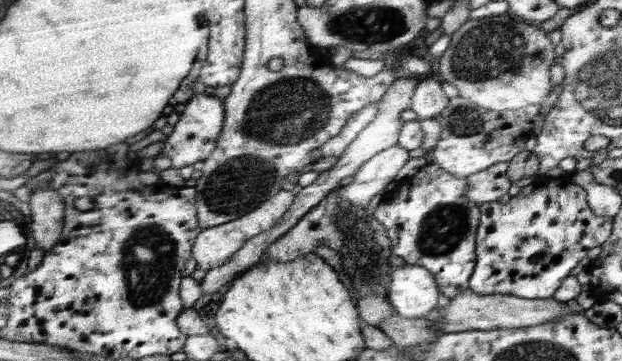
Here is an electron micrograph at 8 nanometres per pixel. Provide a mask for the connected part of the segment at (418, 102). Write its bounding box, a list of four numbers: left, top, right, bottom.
[410,78,449,120]

